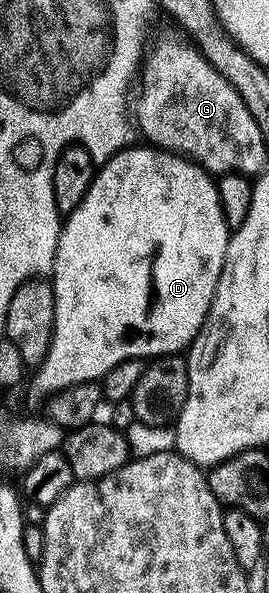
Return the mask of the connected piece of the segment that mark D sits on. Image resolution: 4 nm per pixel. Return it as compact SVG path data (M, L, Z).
M137 144L113 155L94 173L91 188L87 188L87 196L83 196L83 204L79 204L79 208L75 208L75 212L71 212L64 219L51 271L55 292L53 339L47 356L41 361L41 365L32 371L28 379L30 396L48 400L57 391L66 390L80 382L97 382L104 378L107 372L111 372L115 364L123 364L123 360L132 358L152 360L166 354L180 355L193 343L194 336L201 330L207 312L211 308L211 300L219 284L219 272L223 268L230 233L231 227L225 223L225 214L219 204L216 181L202 166L182 155L171 154L167 150L154 148L148 144Z

